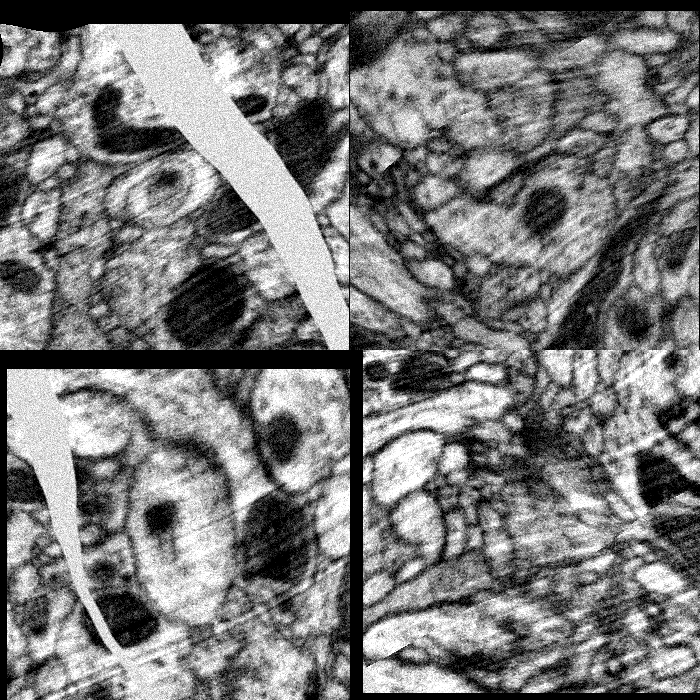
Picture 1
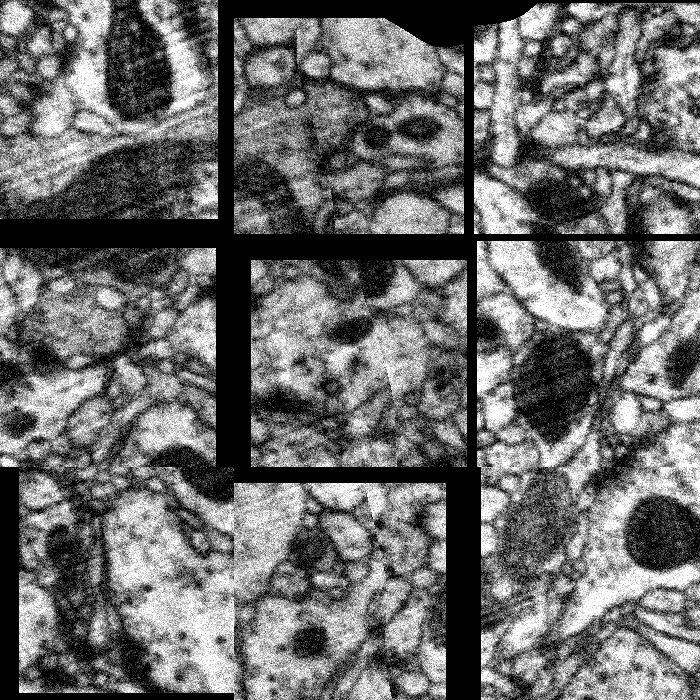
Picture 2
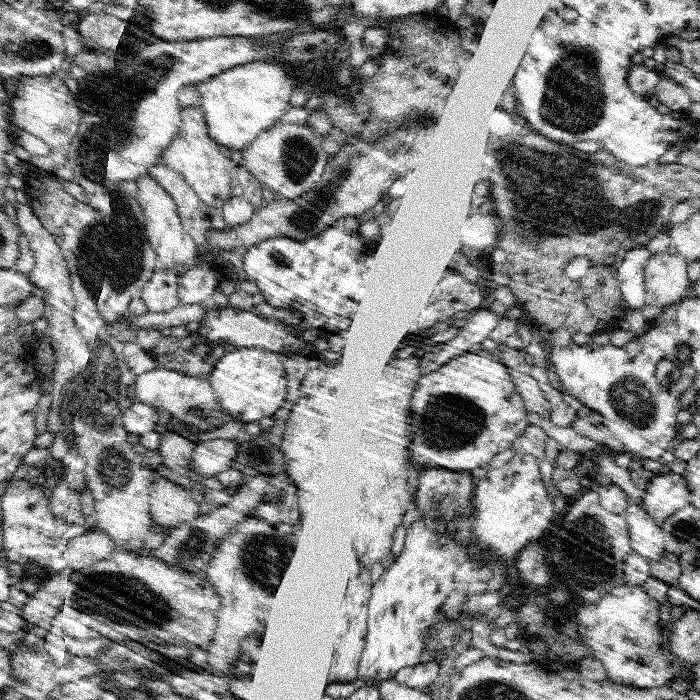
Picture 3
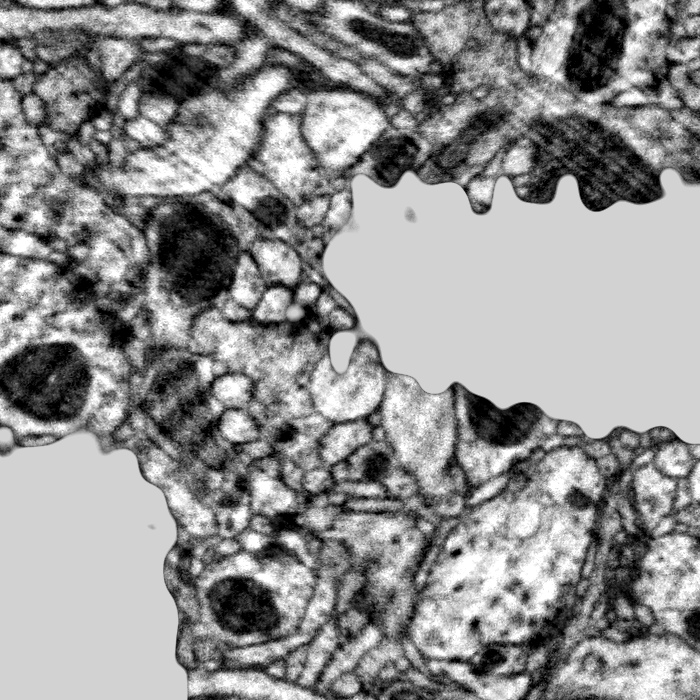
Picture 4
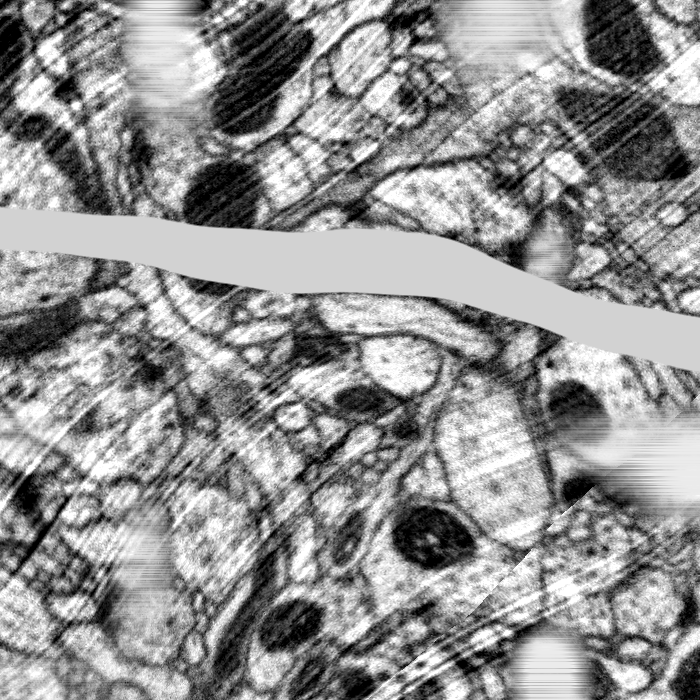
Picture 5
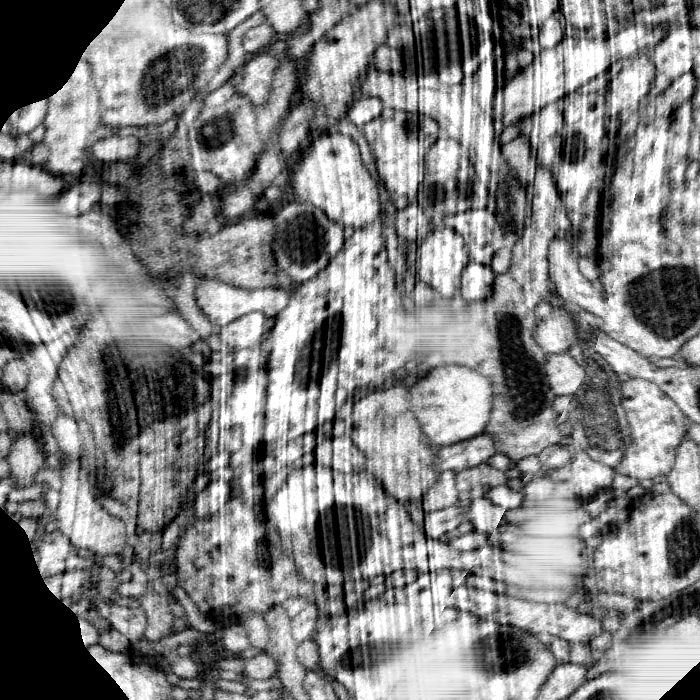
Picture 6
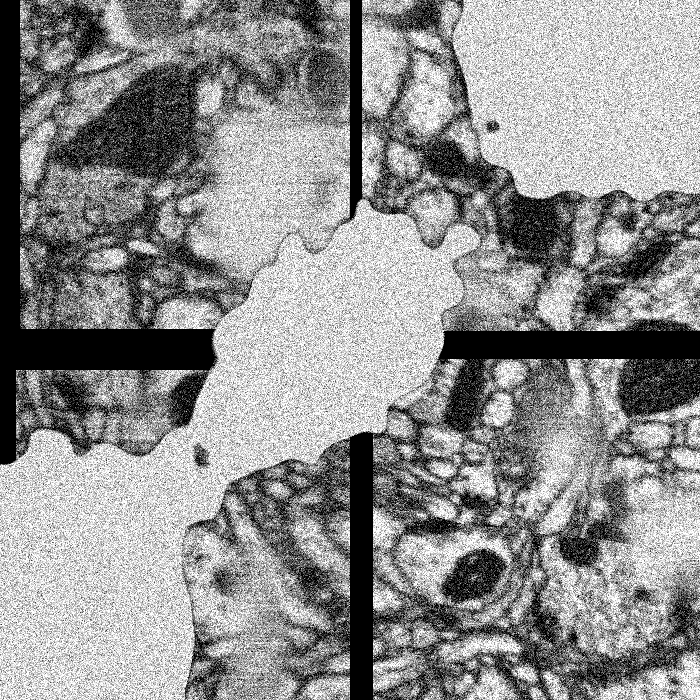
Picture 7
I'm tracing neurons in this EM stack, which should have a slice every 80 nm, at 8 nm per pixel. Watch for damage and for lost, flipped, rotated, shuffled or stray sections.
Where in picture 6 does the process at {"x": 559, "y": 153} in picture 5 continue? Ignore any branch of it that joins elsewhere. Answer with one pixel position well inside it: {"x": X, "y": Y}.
{"x": 241, "y": 334}

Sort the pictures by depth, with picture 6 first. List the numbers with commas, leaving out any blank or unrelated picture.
6, 7, 4, 2, 3, 5, 1

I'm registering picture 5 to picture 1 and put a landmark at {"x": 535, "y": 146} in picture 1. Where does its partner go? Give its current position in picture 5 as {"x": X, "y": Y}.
{"x": 167, "y": 456}

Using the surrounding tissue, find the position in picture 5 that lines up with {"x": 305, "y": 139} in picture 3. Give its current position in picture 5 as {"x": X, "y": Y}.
{"x": 408, "y": 84}

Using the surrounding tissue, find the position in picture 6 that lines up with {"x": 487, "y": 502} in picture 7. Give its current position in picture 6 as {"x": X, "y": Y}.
{"x": 603, "y": 487}

